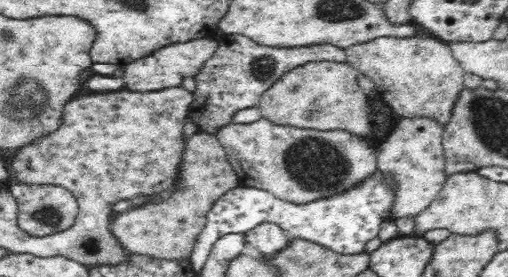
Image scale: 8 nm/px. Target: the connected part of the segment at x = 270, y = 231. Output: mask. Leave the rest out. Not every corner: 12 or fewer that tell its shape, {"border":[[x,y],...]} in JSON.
{"border":[[261,222],[245,236],[247,244],[271,256],[291,236],[273,222]]}

